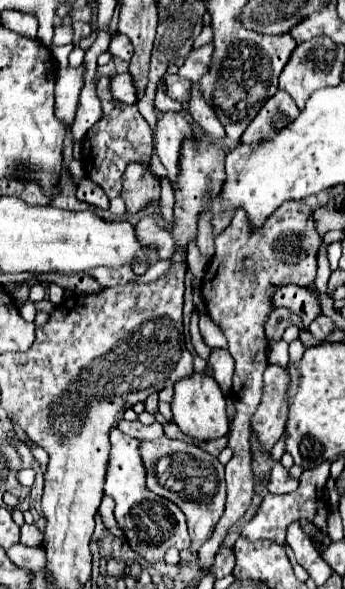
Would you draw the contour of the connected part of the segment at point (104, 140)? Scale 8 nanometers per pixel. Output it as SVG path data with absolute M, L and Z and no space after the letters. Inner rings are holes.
M101 77L97 85L97 95L103 105L103 121L93 125L87 135L83 137L83 149L81 149L81 163L87 173L87 177L97 183L109 199L115 199L121 195L121 177L129 163L141 163L149 165L153 155L153 133L147 121L139 115L135 105L127 105L117 101L111 95L111 79Z

